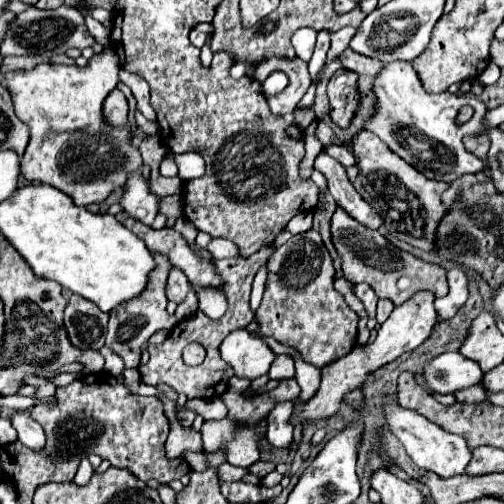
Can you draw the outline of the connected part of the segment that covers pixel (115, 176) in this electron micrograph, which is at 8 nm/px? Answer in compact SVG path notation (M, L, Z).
M103 48L103 52L101 52L101 54L93 54L93 58L89 58L89 64L83 66L83 68L79 68L79 66L37 64L37 66L31 68L31 70L11 70L11 72L5 74L5 86L7 86L9 92L11 92L11 98L13 98L13 104L15 104L17 118L19 118L21 122L25 122L25 124L29 126L29 132L31 132L29 144L27 144L25 154L23 154L23 158L21 158L21 172L23 172L23 176L25 176L27 180L41 182L41 184L49 184L49 186L53 186L53 188L57 188L57 190L69 194L77 206L87 206L87 204L93 204L93 202L95 202L95 204L103 202L103 200L109 196L109 192L113 192L113 190L117 190L117 188L121 188L121 186L125 184L125 178L127 178L125 174L129 174L129 172L135 170L135 168L141 168L141 154L139 154L139 148L131 144L127 128L123 128L123 126L119 126L119 128L109 126L109 124L103 122L103 116L101 116L101 104L103 104L105 96L117 86L117 82L119 82L119 72L121 72L119 58L115 56L115 52L113 52L111 48Z

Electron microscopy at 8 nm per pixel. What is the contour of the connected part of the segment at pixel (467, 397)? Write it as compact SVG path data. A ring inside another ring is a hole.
M481 384L473 386L473 388L467 388L467 390L459 390L459 394L455 394L455 398L457 398L457 402L465 402L465 404L489 402L489 396L487 396L487 392Z

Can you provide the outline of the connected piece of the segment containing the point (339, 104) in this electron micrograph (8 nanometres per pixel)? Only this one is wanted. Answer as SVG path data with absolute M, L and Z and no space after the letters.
M337 70L327 84L327 98L331 104L331 120L345 128L357 108L357 74L351 70Z

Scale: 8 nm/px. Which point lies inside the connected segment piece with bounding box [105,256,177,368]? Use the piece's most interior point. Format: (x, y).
(131, 325)

